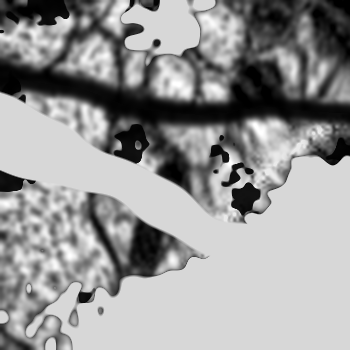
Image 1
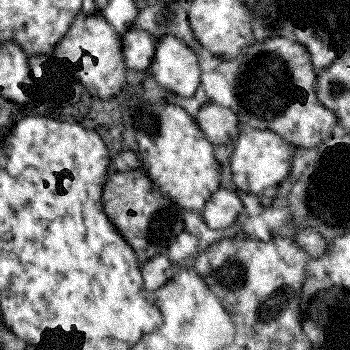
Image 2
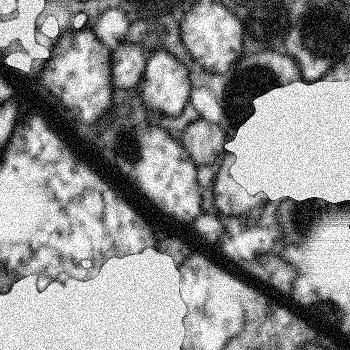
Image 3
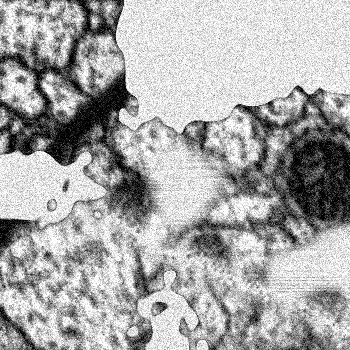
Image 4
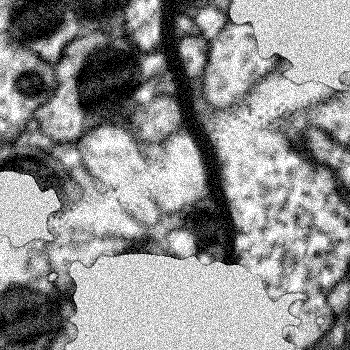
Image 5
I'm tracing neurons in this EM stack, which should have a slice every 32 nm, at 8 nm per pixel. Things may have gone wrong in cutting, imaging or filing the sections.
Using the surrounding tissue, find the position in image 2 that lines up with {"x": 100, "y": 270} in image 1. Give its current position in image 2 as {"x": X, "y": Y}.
{"x": 114, "y": 255}

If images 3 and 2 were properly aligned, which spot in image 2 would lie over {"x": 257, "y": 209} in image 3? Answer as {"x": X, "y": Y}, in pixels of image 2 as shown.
{"x": 273, "y": 189}

